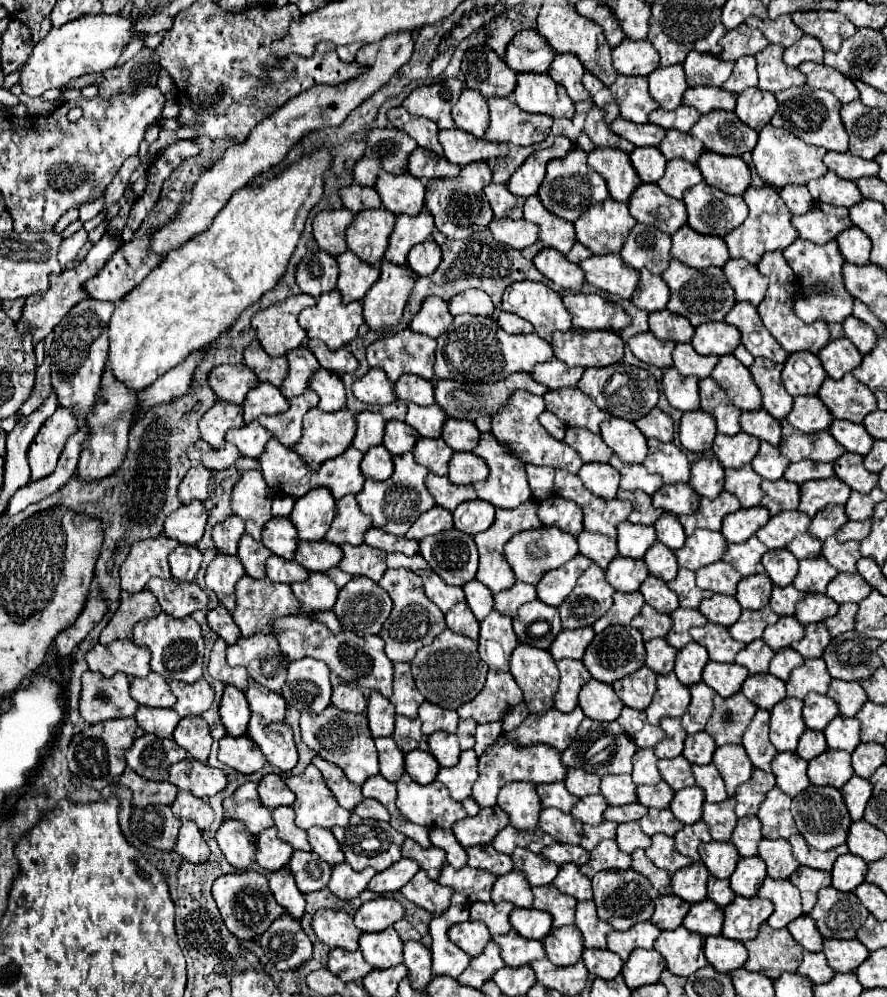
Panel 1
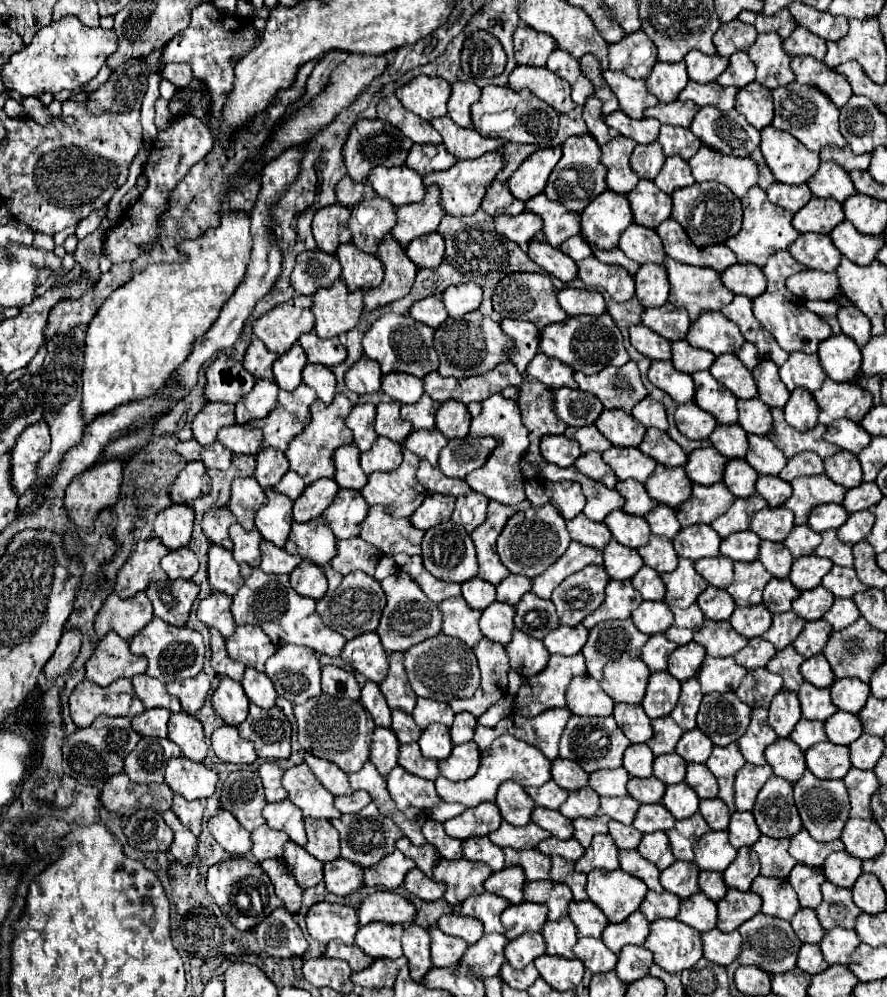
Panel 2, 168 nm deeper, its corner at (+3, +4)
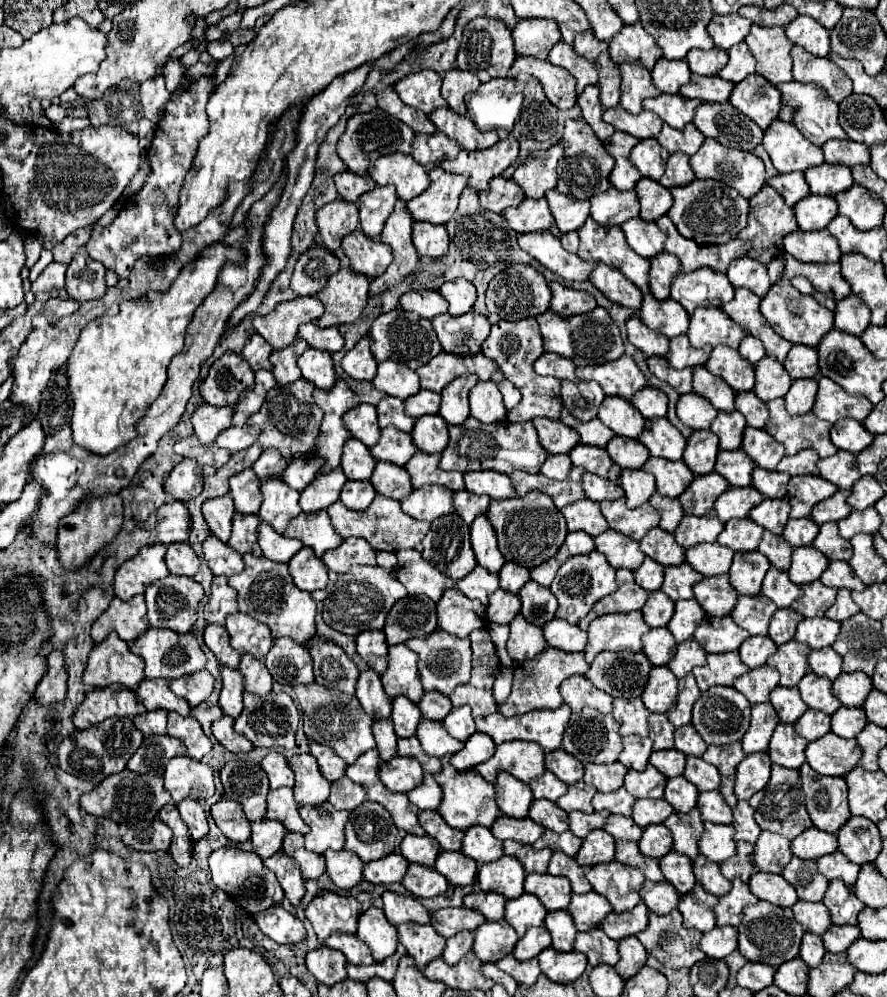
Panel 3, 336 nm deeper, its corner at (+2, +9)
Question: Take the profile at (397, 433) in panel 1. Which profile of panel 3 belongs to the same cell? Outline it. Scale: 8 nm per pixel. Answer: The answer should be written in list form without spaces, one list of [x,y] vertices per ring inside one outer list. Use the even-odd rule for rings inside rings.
[[[386,396],[386,398],[380,400],[380,404],[378,404],[378,424],[380,424],[380,428],[394,426],[402,432],[412,432],[414,422],[416,420],[412,416],[406,416],[402,400],[398,400],[394,396]]]

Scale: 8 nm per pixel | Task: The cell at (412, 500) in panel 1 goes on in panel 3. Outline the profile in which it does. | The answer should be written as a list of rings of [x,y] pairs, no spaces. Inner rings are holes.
[[[386,462],[376,464],[370,482],[378,494],[392,498],[392,500],[400,500],[400,502],[406,500],[406,496],[410,496],[414,492],[406,468],[386,464]]]

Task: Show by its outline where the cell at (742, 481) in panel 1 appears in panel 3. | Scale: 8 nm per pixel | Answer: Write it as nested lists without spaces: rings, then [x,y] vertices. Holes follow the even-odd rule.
[[[720,450],[714,470],[720,476],[724,476],[730,482],[730,486],[744,488],[744,486],[750,486],[750,476],[752,476],[754,468],[756,468],[756,464],[744,452],[740,452],[740,450],[734,450],[734,452]]]

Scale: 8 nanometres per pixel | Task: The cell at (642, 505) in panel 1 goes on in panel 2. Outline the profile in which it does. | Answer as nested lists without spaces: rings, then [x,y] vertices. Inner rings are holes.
[[[633,479],[619,481],[615,489],[625,497],[623,511],[629,515],[645,515],[649,509],[653,509],[657,503],[645,493],[645,487]]]

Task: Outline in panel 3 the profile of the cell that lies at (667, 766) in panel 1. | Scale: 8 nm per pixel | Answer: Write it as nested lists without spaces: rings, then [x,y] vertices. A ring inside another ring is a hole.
[[[674,748],[652,752],[652,756],[650,756],[650,764],[656,770],[660,770],[666,778],[682,776],[684,774],[684,762],[686,762],[686,756]]]

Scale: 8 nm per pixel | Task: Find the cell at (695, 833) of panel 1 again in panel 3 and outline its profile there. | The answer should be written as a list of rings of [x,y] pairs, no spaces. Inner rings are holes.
[[[694,808],[692,812],[672,812],[666,820],[664,826],[672,832],[674,836],[674,850],[680,854],[686,854],[690,860],[698,856],[698,840],[704,832],[704,822],[700,818],[700,810]]]

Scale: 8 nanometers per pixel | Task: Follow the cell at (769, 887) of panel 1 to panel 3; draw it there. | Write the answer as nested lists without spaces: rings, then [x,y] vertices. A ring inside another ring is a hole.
[[[756,872],[750,878],[750,890],[760,898],[766,900],[774,906],[782,906],[782,908],[790,908],[798,902],[798,896],[794,892],[794,886],[790,882],[786,882],[780,874],[764,874],[764,872]]]

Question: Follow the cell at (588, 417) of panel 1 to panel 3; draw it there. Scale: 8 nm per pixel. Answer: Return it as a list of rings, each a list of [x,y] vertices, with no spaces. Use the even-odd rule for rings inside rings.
[[[562,380],[562,402],[568,412],[580,422],[596,418],[604,400],[604,392],[598,382],[570,382]]]

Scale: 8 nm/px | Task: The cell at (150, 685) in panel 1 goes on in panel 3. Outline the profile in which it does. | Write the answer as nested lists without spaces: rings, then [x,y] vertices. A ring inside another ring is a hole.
[[[144,678],[142,684],[136,688],[136,694],[138,694],[140,702],[146,706],[146,710],[164,708],[168,712],[178,712],[180,716],[190,716],[190,706],[186,704],[186,700],[172,694],[172,690],[168,688],[168,682],[164,678],[162,680]]]

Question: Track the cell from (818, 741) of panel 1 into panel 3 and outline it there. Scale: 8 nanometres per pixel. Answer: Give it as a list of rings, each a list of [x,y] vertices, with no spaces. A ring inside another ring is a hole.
[[[806,710],[804,716],[800,716],[800,720],[794,724],[794,728],[802,738],[812,742],[830,732],[830,716],[822,714],[822,712]]]

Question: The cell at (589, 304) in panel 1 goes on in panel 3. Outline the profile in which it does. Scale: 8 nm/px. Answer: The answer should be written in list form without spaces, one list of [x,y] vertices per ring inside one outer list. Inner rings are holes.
[[[550,282],[550,290],[552,290],[550,308],[562,316],[586,314],[596,308],[596,298],[584,290],[566,288],[558,282]]]

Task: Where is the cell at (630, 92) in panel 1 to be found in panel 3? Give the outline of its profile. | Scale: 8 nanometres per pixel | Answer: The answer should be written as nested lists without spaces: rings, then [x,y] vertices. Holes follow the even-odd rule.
[[[624,62],[618,66],[622,74],[622,98],[620,104],[632,112],[642,112],[642,100],[644,98],[656,98],[660,96],[658,88],[654,86],[650,78],[650,70],[646,70],[642,64],[630,64]]]

